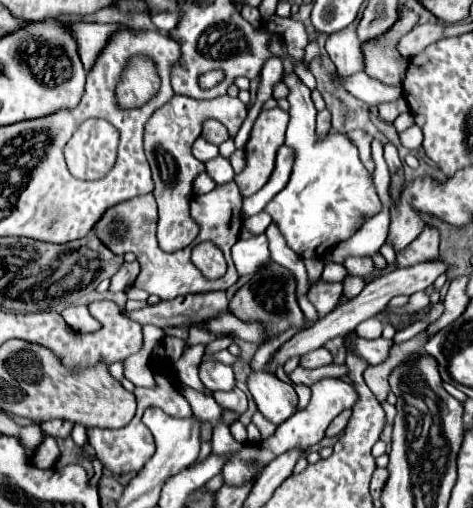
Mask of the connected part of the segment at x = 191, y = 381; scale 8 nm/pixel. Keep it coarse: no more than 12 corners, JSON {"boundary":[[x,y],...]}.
{"boundary":[[205,345],[184,351],[174,364],[182,384],[212,396],[198,375]]}

